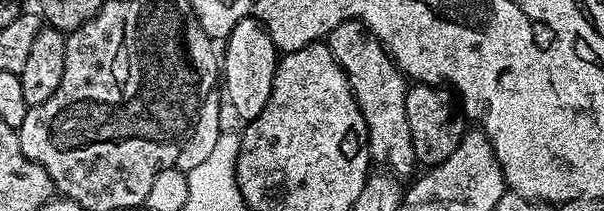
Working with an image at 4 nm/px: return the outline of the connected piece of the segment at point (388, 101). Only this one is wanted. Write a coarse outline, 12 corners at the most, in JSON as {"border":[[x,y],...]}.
{"border":[[359,21],[325,38],[368,127],[371,162],[416,169],[407,78]]}

